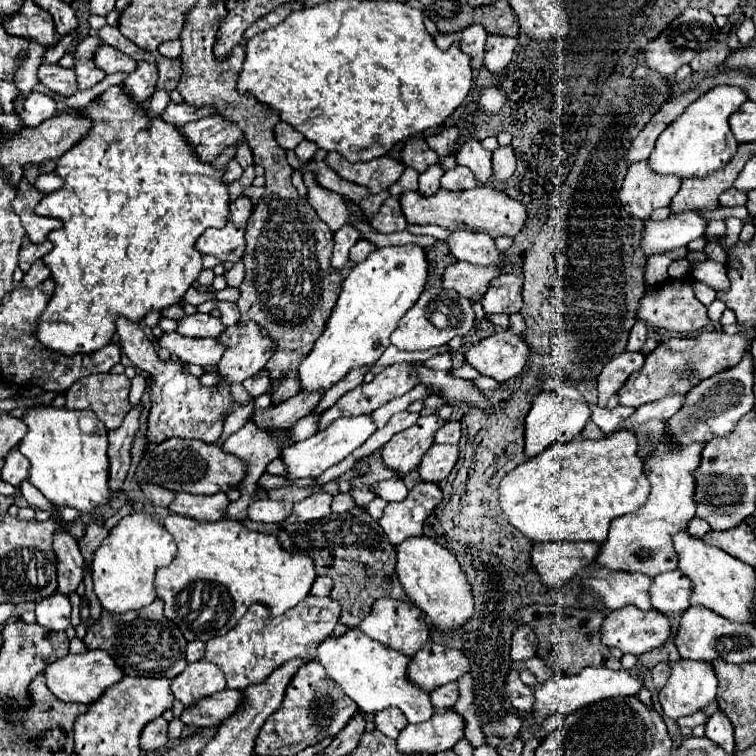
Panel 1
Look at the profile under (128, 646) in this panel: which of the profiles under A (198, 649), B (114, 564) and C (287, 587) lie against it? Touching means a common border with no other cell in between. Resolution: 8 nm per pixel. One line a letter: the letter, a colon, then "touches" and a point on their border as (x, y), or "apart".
A: touches (185, 653)
B: touches (128, 611)
C: touches (172, 620)

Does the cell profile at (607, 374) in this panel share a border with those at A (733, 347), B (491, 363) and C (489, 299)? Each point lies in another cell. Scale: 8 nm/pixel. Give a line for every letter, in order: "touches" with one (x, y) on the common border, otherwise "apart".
A: touches (630, 375)
B: apart
C: apart

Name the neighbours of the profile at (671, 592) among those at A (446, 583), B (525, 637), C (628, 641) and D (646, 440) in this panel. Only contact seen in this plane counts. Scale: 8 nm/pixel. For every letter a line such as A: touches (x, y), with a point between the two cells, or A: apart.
A: apart
B: apart
C: touches (659, 611)
D: touches (665, 571)

